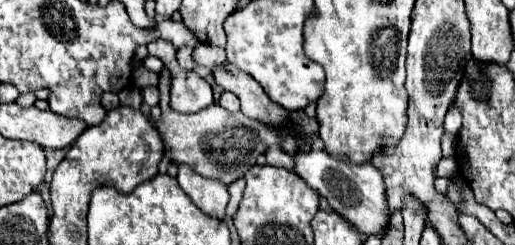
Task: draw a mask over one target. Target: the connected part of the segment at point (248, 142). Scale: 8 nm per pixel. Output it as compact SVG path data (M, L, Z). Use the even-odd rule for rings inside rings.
M170 70L160 72L160 108L162 108L162 120L156 124L162 142L166 146L166 152L170 154L174 164L188 164L194 168L194 172L206 176L206 178L218 178L224 184L230 184L238 178L242 178L254 164L260 154L264 154L270 146L280 146L282 138L276 130L270 126L246 118L242 112L226 112L220 104L212 104L202 112L196 114L176 114L168 106L168 94L170 94Z

